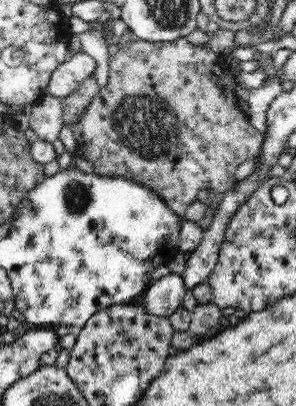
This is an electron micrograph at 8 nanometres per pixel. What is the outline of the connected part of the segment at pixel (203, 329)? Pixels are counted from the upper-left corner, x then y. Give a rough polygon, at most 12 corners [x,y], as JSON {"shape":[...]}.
{"shape":[[187,290],[182,305],[192,312],[189,333],[214,331],[222,317],[213,301],[198,304]]}

